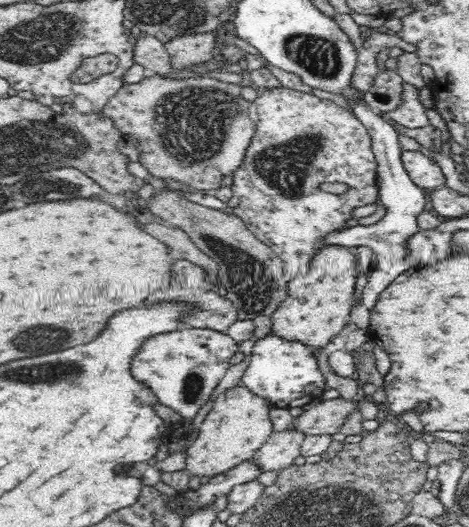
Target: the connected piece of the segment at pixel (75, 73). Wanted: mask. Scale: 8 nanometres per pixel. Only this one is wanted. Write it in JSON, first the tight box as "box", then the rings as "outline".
{"box":[68,53,119,83],"outline":[[[98,53],[82,57],[77,67],[68,75],[68,81],[78,83],[91,82],[99,75],[113,72],[117,68],[119,58],[113,53]]]}

